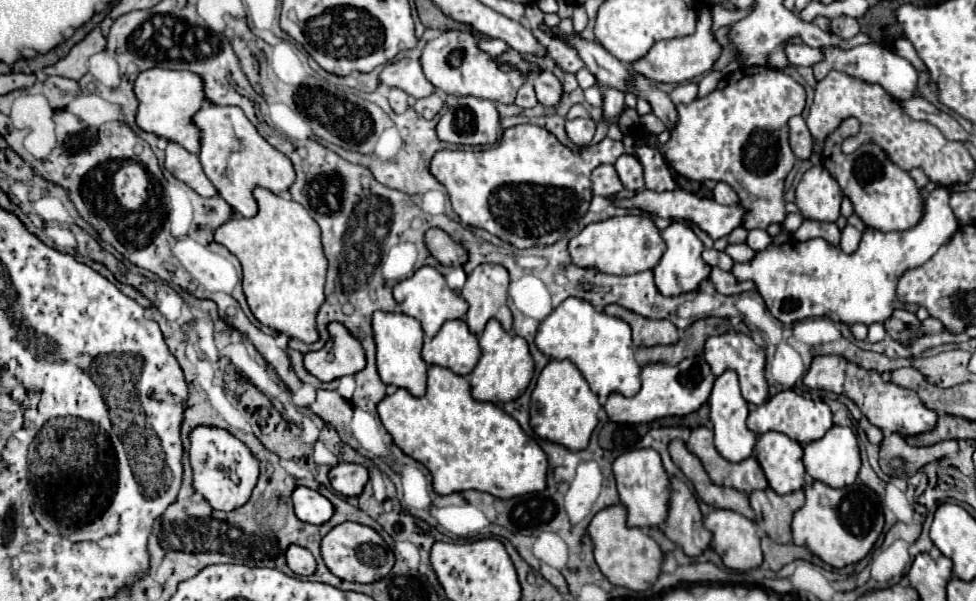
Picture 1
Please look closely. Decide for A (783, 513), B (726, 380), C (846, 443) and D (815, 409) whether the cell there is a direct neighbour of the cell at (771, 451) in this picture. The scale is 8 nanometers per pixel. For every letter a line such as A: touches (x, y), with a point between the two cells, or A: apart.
A: touches (784, 494)
B: touches (754, 445)
C: touches (802, 460)
D: touches (784, 434)

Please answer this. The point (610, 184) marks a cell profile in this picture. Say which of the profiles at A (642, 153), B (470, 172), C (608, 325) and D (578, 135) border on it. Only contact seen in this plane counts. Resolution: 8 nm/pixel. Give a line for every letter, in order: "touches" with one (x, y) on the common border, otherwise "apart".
A: apart
B: touches (592, 171)
C: apart
D: apart

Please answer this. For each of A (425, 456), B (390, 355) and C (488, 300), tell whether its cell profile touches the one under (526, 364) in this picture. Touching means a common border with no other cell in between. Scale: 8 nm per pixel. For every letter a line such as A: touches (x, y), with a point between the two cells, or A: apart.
A: touches (478, 399)
B: apart
C: touches (498, 322)

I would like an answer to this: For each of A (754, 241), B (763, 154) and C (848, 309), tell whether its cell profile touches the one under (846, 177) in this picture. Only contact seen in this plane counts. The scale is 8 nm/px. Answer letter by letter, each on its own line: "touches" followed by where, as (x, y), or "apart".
A: apart
B: apart
C: touches (901, 230)

